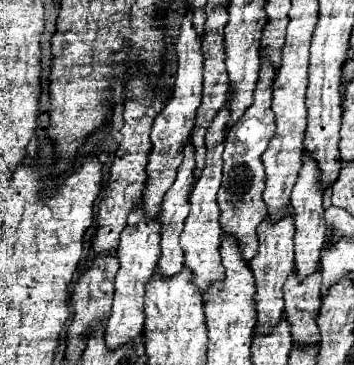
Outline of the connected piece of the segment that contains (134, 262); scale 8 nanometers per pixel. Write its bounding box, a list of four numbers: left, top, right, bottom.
[106,205,160,349]

